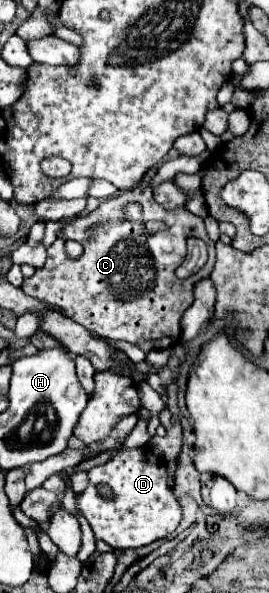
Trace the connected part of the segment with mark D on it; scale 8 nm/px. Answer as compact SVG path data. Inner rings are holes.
M147 447L127 449L125 453L115 453L107 463L89 469L87 477L89 478L89 485L77 499L79 507L83 516L87 517L87 521L91 523L95 537L107 541L115 549L137 549L137 547L149 545L149 543L153 543L157 539L163 539L165 535L173 533L175 527L181 521L181 505L173 497L173 493L167 485L167 467ZM99 485L107 485L113 493L116 493L116 501L104 500L99 493L99 489L97 489Z

